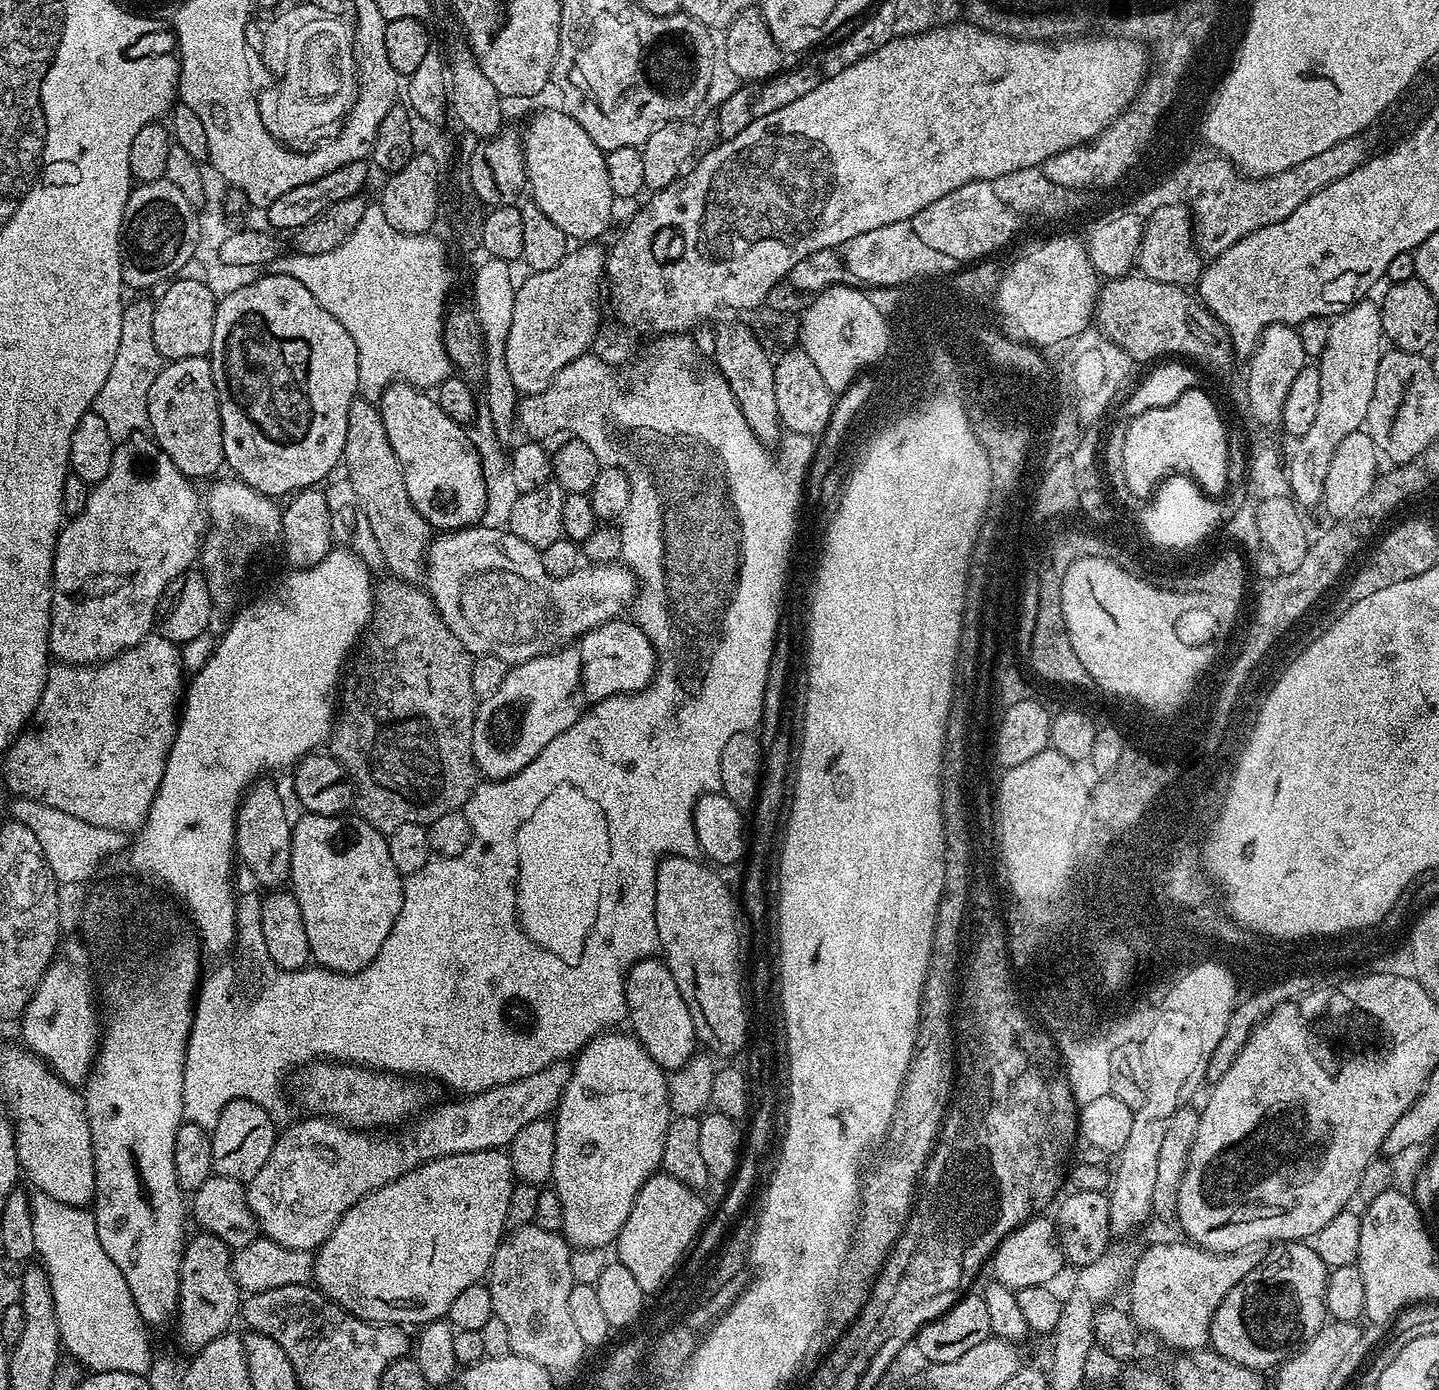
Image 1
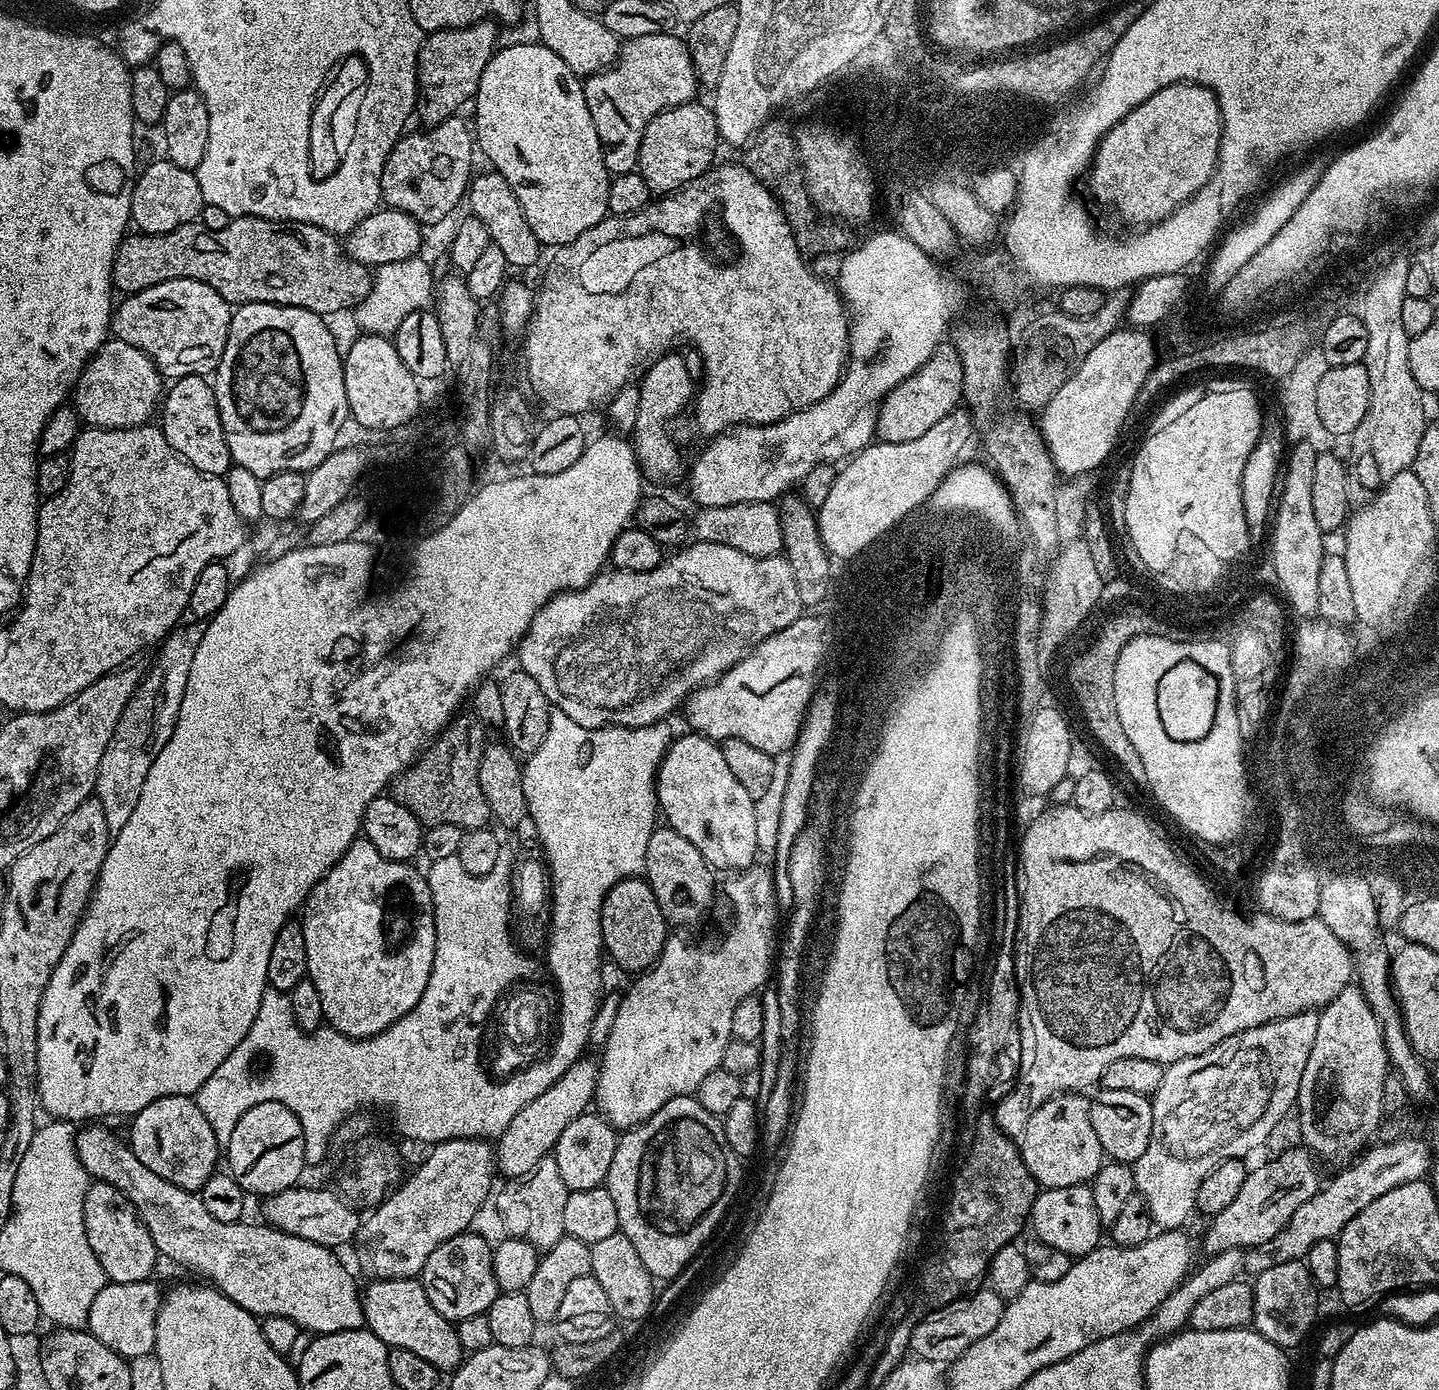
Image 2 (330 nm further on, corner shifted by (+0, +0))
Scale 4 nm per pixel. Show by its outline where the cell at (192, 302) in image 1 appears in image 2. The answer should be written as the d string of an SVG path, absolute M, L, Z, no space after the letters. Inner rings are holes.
M178 278L170 282L158 282L158 286L150 286L141 292L134 292L123 297L124 300L115 305L112 313L111 335L122 342L130 342L130 346L138 346L156 363L161 377L169 381L181 380L183 376L207 377L215 373L222 362L222 350L226 350L226 338L230 334L230 322L234 311L233 305L227 304L210 286L190 278Z

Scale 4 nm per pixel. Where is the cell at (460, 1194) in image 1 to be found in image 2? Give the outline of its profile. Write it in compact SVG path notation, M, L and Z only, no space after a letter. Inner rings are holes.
M588 1059L575 1060L570 1070L566 1070L566 1074L562 1074L562 1078L558 1078L558 1082L554 1082L546 1094L538 1094L534 1102L522 1106L522 1110L514 1114L510 1126L506 1126L504 1133L495 1141L495 1167L501 1173L504 1171L505 1177L523 1178L533 1172L540 1165L540 1159L555 1149L558 1134L562 1134L562 1130L566 1130L574 1118L589 1111L596 1094L600 1070L595 1059Z

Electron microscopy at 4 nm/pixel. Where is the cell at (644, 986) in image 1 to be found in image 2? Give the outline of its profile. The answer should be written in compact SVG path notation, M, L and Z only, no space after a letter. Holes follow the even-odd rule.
M644 878L623 880L608 891L602 902L600 929L607 959L625 974L649 971L670 935L670 925L658 906L658 898L654 898L654 890Z

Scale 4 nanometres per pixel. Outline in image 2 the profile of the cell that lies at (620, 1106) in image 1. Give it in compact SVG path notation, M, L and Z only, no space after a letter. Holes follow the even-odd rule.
M753 862L747 868L737 871L722 884L722 896L728 899L732 907L732 925L728 928L724 940L717 944L695 944L692 940L683 940L676 934L669 935L664 941L660 957L646 972L641 972L636 980L627 985L623 993L618 1014L614 1017L614 1026L598 1056L598 1082L594 1104L599 1115L603 1116L613 1128L627 1130L649 1120L666 1102L679 1096L690 1096L696 1087L710 1074L710 1070L720 1067L722 1053L734 1039L732 1019L734 1006L742 998L759 993L764 979L769 979L774 964L774 940L772 931L776 928L775 882L773 869L763 863Z

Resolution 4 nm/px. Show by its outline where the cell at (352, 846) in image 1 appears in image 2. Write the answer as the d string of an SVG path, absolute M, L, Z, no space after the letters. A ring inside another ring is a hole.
M357 838L346 854L314 886L303 909L306 934L307 979L314 982L322 998L327 1027L355 1040L365 1040L386 1030L398 1018L410 1014L430 982L436 953L434 910L428 877L402 860L387 860L369 840Z

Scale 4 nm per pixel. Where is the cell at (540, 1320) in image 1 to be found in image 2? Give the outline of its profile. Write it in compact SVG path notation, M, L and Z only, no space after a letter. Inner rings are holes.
M549 1154L540 1159L540 1165L523 1178L512 1178L508 1185L495 1193L496 1212L500 1215L500 1224L505 1233L514 1238L522 1238L533 1244L538 1250L547 1250L566 1235L564 1231L564 1213L568 1187L558 1174L555 1155Z

